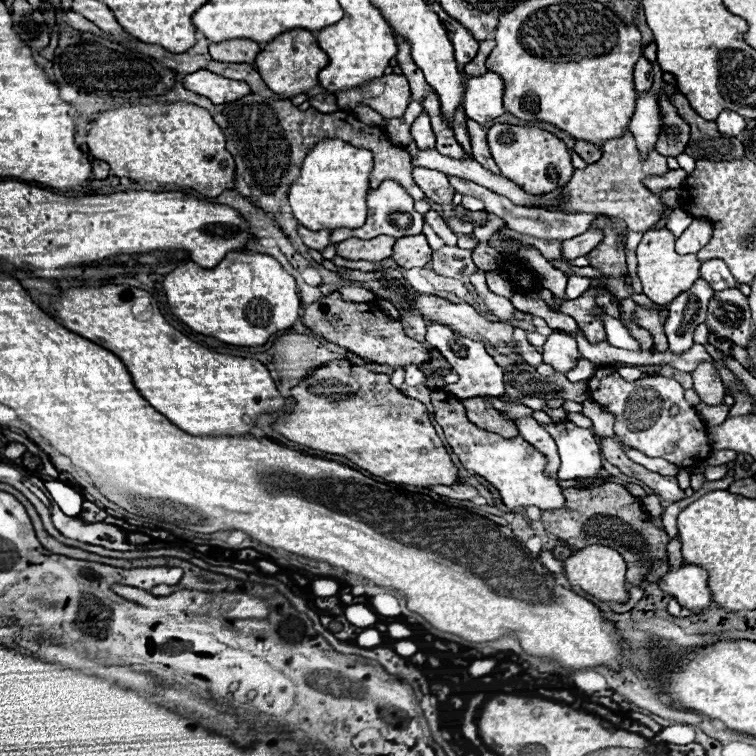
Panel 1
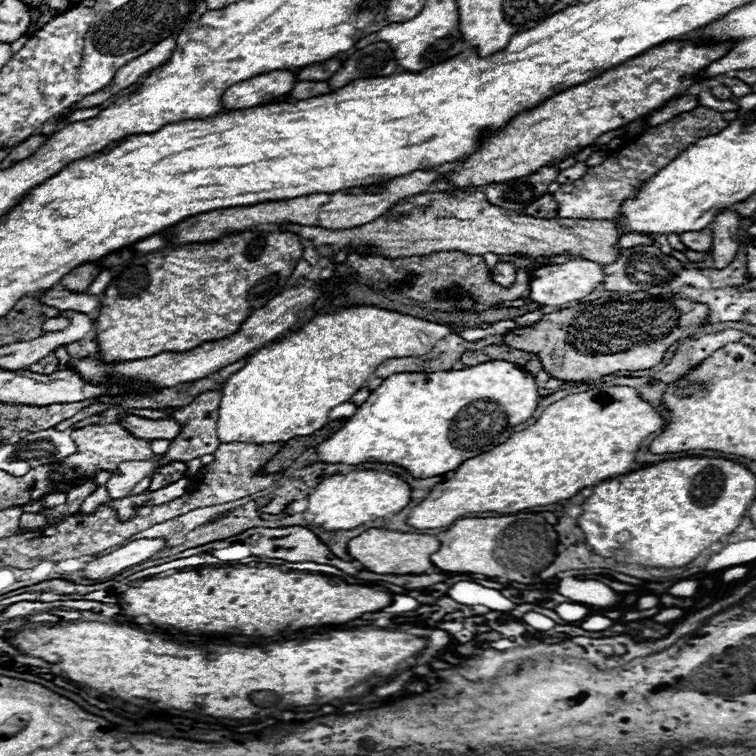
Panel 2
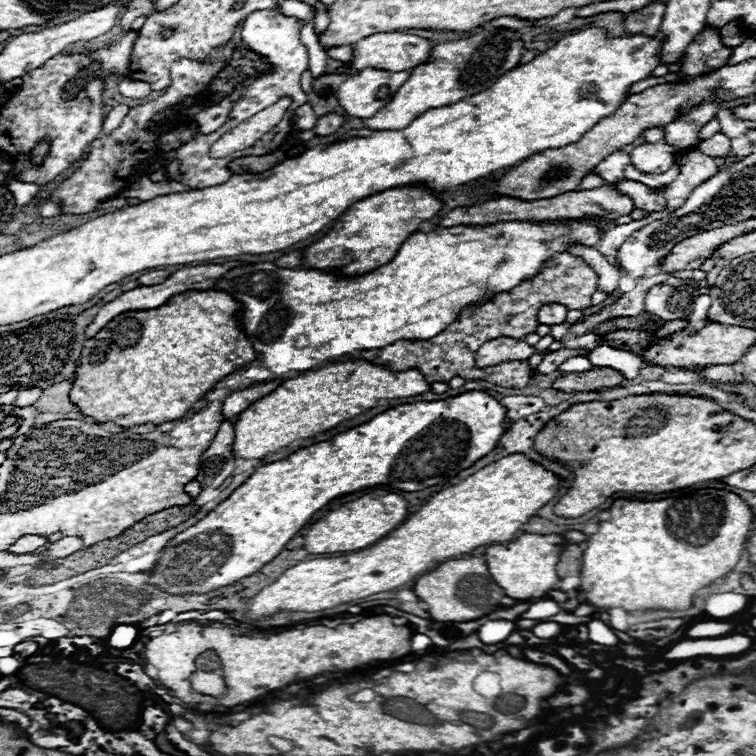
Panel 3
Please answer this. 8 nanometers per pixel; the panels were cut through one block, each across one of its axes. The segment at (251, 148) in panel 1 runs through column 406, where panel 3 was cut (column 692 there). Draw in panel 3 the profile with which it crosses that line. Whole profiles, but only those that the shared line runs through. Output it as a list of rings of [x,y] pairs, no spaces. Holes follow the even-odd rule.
[[[698,150],[688,152],[682,158],[682,170],[680,176],[662,192],[664,198],[668,200],[668,208],[678,208],[686,202],[688,194],[700,186],[700,182],[706,182],[708,178],[712,178],[712,174],[716,174],[718,168],[714,164],[714,158],[708,158],[704,154],[700,154]]]

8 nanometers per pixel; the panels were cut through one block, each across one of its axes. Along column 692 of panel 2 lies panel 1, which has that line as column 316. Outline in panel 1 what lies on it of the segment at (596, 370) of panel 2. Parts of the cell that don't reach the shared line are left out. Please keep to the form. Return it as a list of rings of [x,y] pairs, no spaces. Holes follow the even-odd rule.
[[[332,292],[318,302],[310,304],[304,312],[302,322],[318,336],[324,336],[330,342],[336,342],[338,346],[344,346],[358,354],[360,358],[366,358],[376,364],[388,364],[388,366],[398,366],[406,368],[410,364],[424,364],[430,360],[430,350],[426,348],[424,342],[412,340],[406,336],[404,328],[400,326],[398,320],[386,316],[376,304],[352,304],[344,302],[338,292]]]

